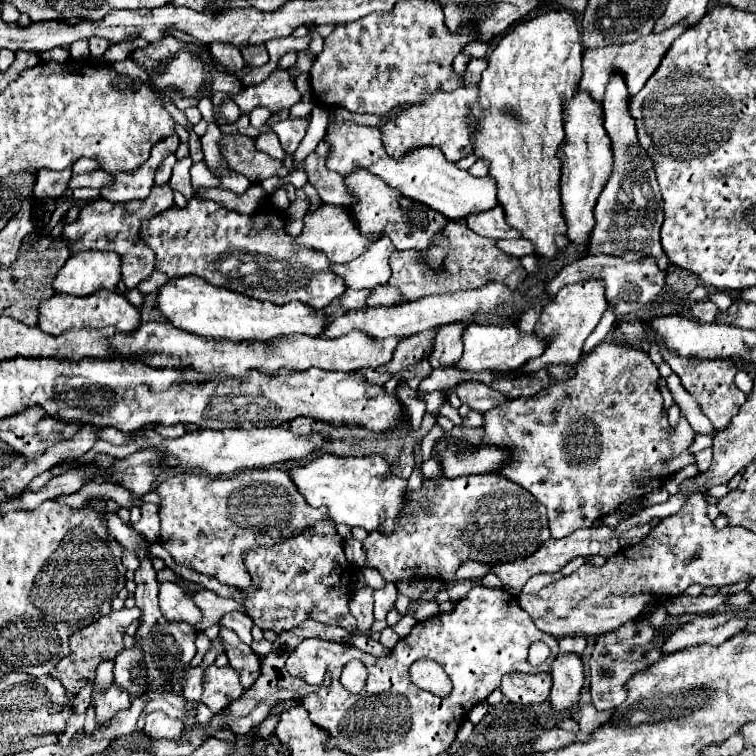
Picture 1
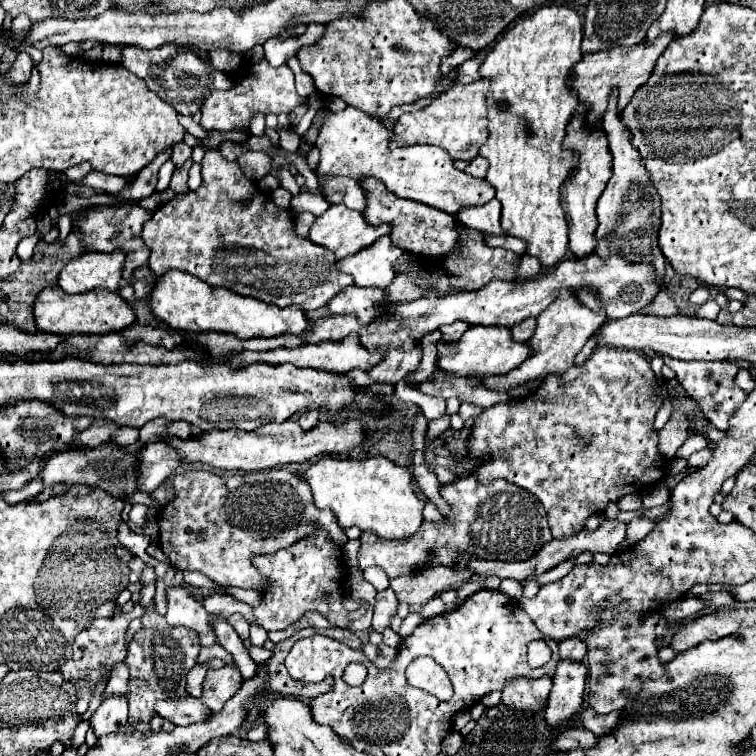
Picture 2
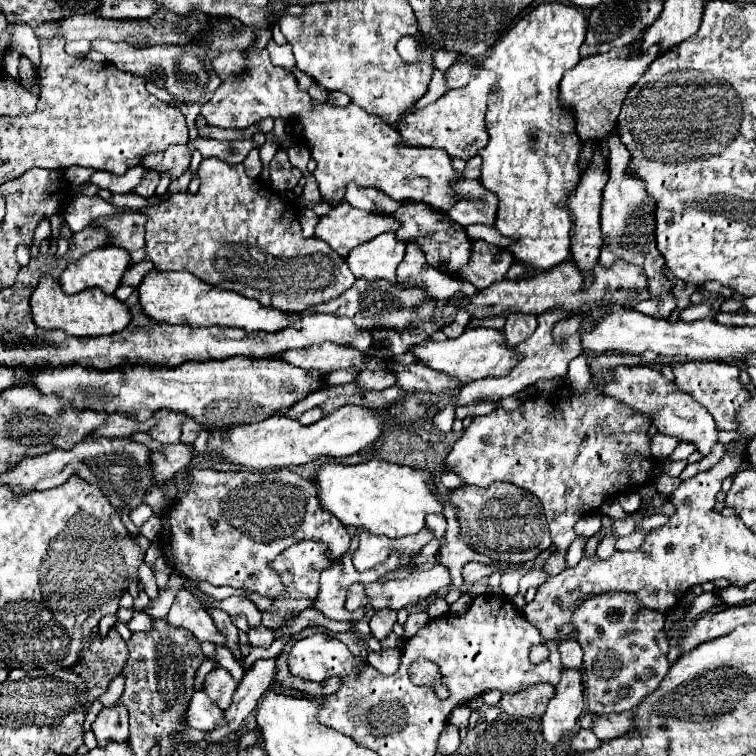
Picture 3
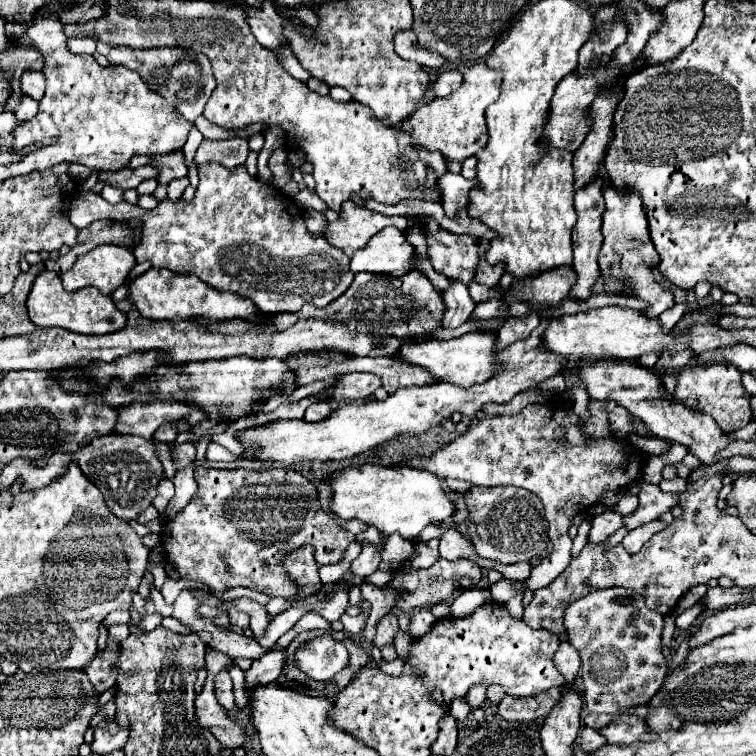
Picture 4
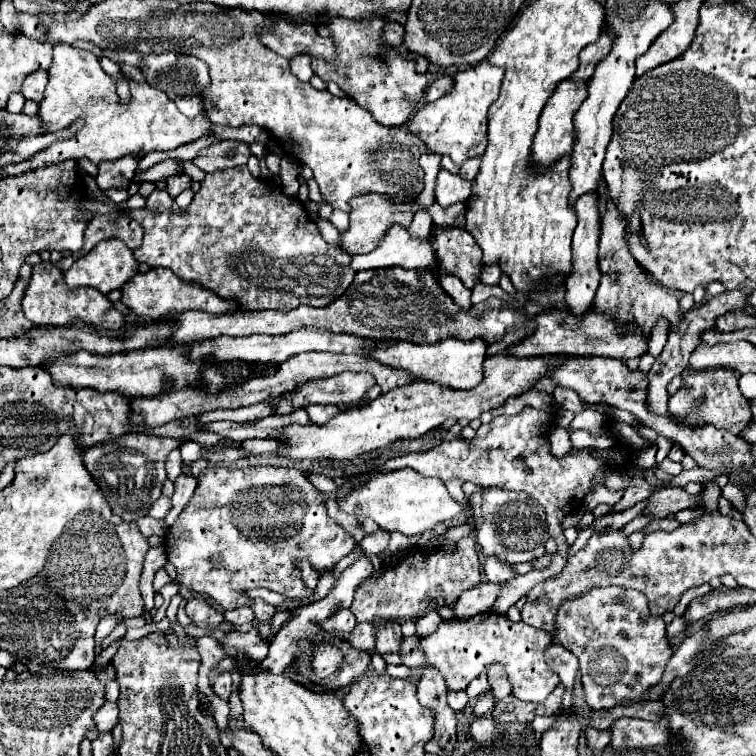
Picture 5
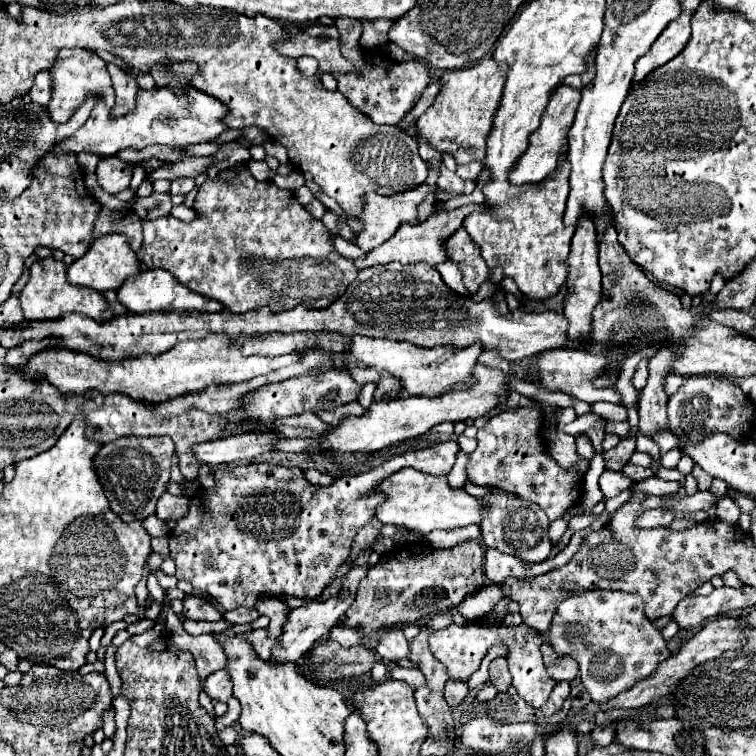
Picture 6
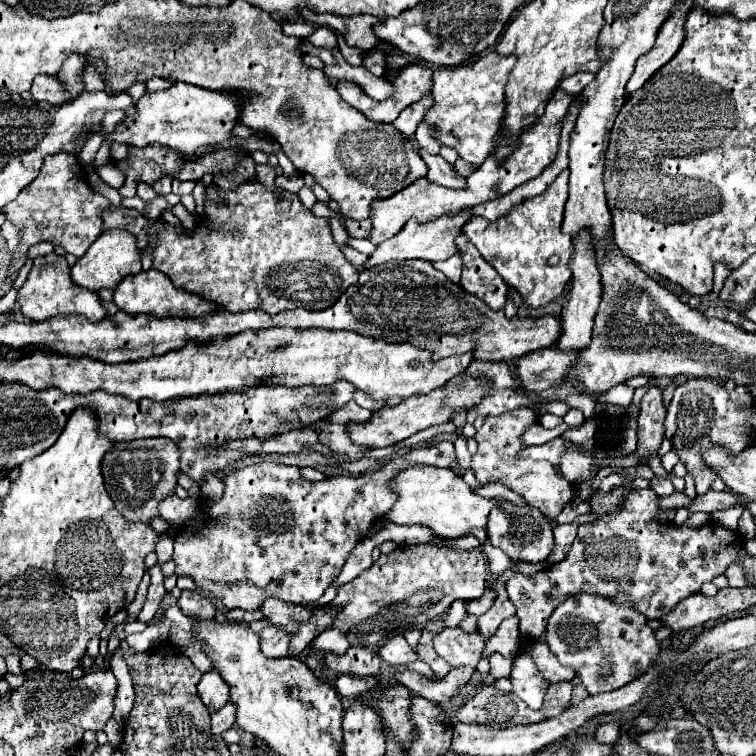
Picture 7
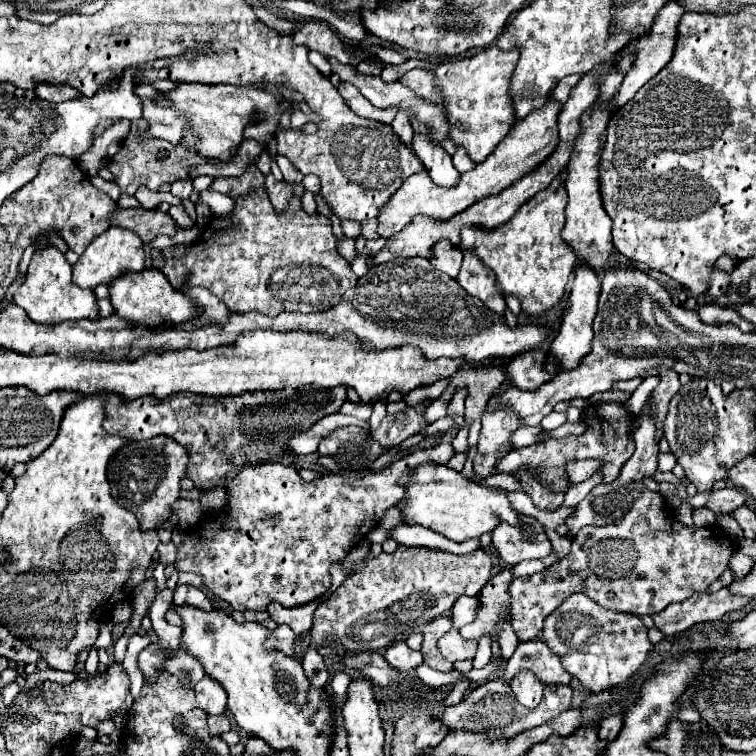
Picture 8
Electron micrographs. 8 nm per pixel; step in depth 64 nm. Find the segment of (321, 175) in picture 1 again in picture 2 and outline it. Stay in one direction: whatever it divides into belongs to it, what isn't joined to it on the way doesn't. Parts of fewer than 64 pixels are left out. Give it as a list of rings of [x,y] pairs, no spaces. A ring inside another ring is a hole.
[[[330,176],[328,180],[318,180],[318,188],[322,196],[330,204],[346,204],[352,210],[364,210],[366,208],[366,196],[358,182],[342,178],[342,176]]]

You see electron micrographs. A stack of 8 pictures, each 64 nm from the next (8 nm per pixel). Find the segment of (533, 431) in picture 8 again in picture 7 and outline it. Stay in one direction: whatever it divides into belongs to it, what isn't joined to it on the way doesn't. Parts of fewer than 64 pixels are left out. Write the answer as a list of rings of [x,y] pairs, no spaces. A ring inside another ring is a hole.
[[[562,423],[553,429],[545,429],[540,426],[540,424],[536,424],[536,426],[532,426],[532,428],[528,428],[526,432],[524,432],[524,436],[522,436],[522,440],[526,442],[526,444],[544,444],[544,442],[548,442],[552,440],[552,438],[560,437],[565,430],[570,430],[570,426],[566,423]]]

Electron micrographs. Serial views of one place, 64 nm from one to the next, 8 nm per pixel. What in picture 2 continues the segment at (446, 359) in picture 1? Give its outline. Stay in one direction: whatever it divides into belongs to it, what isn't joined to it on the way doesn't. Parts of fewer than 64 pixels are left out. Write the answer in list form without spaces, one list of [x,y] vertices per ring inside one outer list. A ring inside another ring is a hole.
[[[454,322],[452,326],[444,326],[444,328],[438,328],[438,330],[440,330],[440,334],[442,334],[442,342],[444,342],[444,344],[452,344],[452,342],[460,340],[460,336],[466,332],[466,328],[468,328],[468,324],[464,324],[464,322]]]

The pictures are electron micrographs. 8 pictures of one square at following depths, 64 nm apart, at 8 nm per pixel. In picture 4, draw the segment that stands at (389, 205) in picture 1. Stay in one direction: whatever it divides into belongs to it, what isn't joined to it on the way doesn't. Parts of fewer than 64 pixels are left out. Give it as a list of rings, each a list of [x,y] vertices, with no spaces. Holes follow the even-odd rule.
[[[414,216],[408,220],[410,226],[420,224],[424,228],[428,258],[436,272],[442,272],[452,280],[460,280],[462,284],[470,284],[474,280],[474,270],[478,264],[476,238],[452,234],[430,216]]]

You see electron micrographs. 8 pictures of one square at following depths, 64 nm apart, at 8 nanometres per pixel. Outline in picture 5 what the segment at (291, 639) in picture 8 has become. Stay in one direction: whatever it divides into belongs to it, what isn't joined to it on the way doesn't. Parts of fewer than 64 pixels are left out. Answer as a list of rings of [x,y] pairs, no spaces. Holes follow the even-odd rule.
[[[256,630],[250,632],[230,632],[222,640],[218,640],[222,650],[228,656],[244,654],[252,662],[262,662],[268,654],[268,644],[258,636]]]

